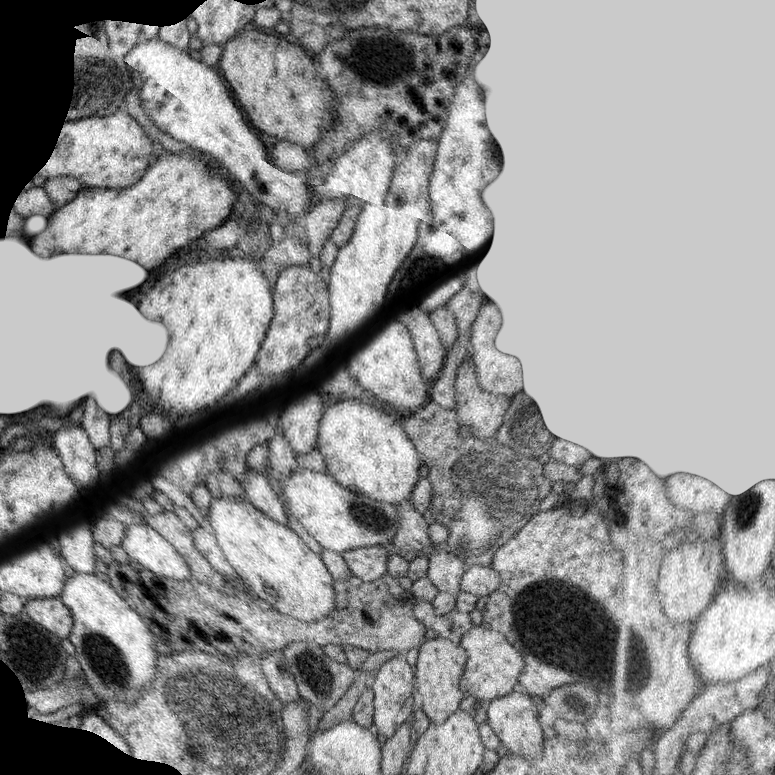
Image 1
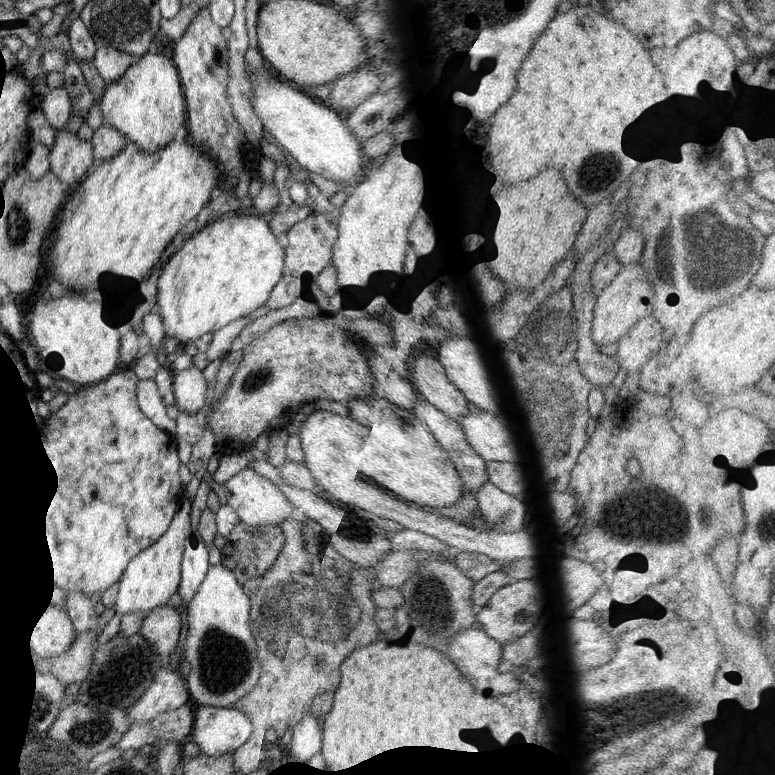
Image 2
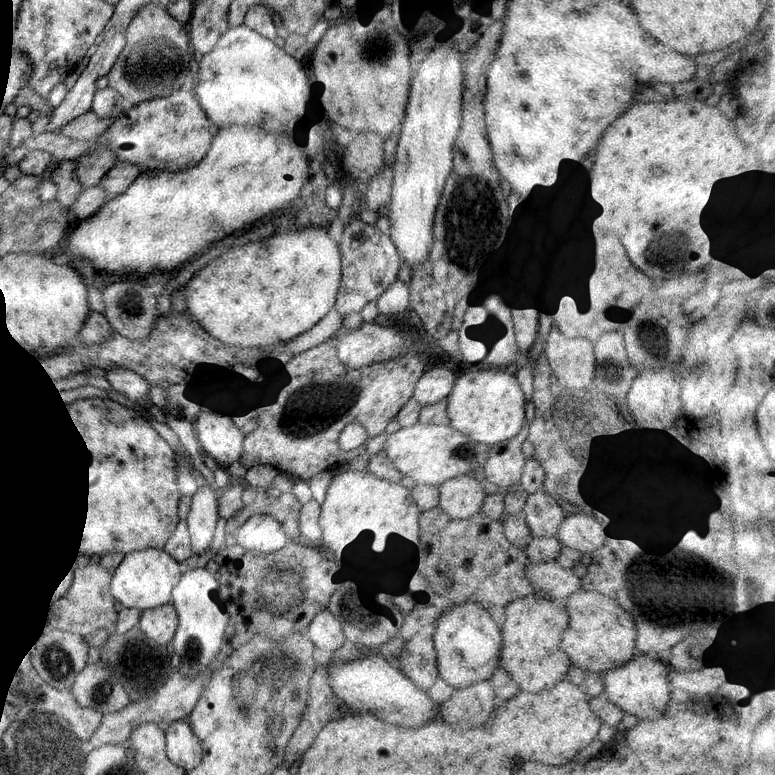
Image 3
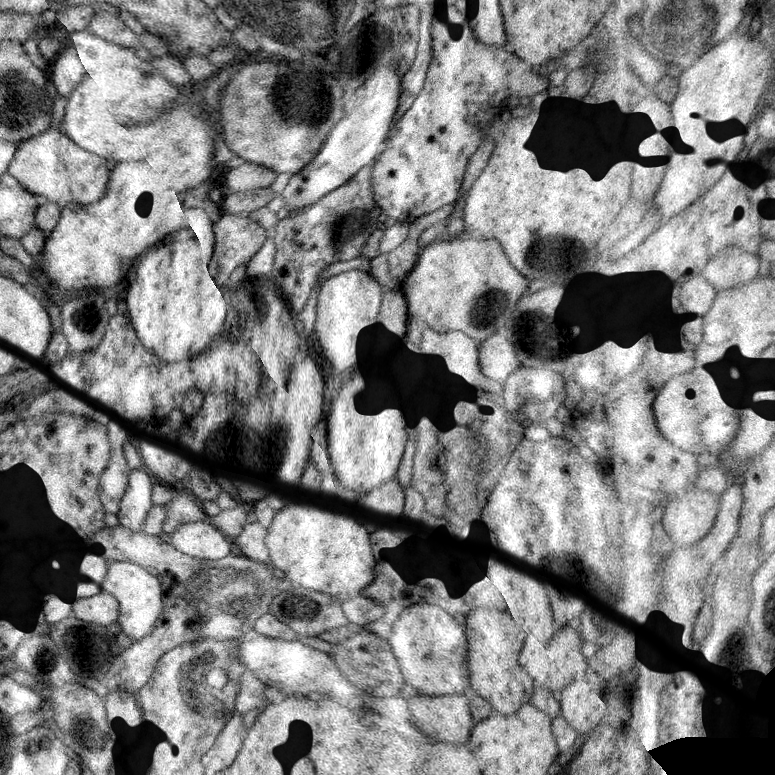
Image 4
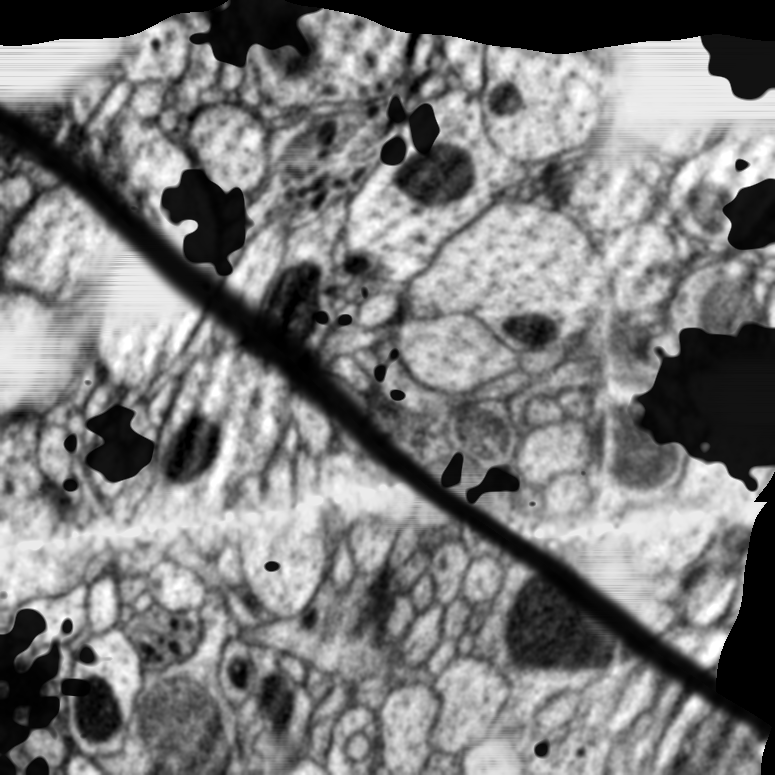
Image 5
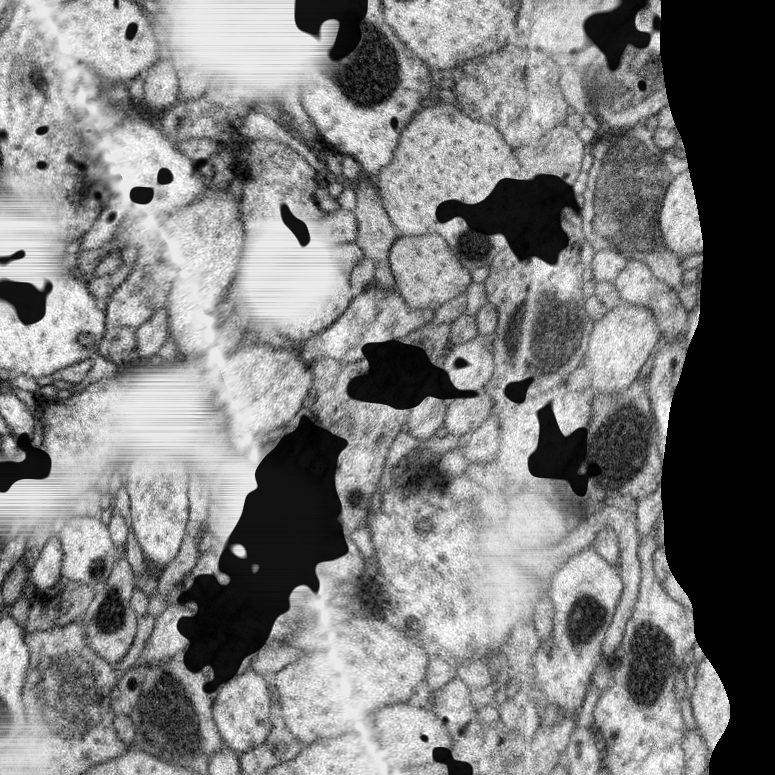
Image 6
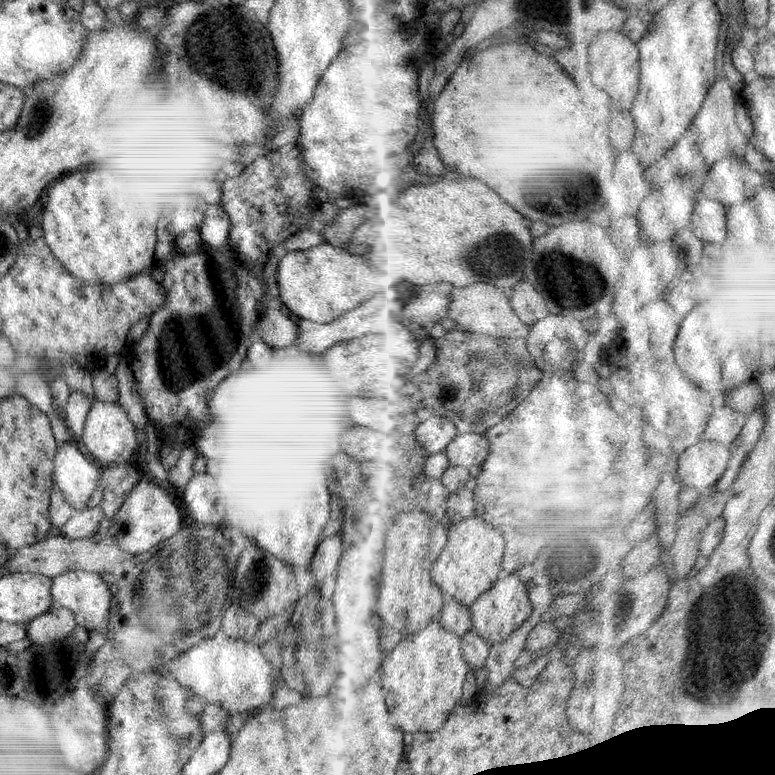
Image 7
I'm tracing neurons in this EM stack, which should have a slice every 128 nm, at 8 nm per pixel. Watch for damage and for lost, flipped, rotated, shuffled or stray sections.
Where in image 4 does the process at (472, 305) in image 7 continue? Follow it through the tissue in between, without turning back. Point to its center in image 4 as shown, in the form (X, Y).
(452, 357)

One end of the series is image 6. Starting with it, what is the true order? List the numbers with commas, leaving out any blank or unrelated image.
6, 2, 5, 1, 3, 4, 7

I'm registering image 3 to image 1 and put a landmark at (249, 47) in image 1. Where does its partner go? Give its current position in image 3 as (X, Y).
(330, 36)

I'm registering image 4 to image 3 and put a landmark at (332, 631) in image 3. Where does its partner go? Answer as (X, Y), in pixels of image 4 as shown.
(277, 628)

